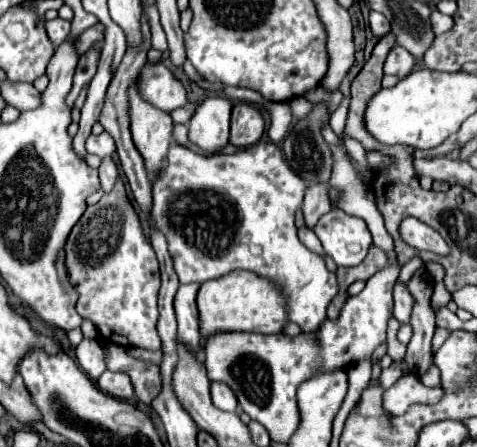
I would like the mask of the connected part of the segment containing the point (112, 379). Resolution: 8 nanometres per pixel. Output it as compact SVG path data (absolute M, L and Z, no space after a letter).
M104 371L98 379L98 385L102 391L106 391L118 399L132 399L134 397L134 387L132 387L132 381L126 373Z

